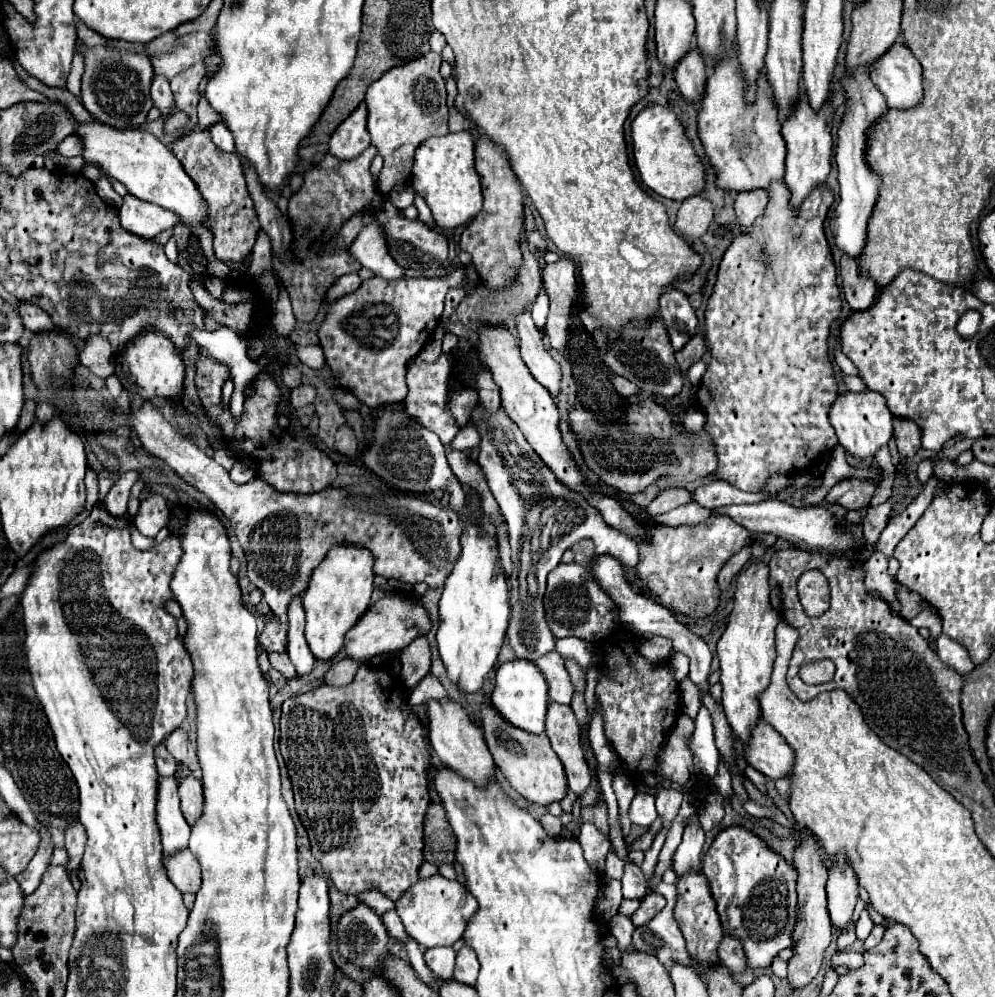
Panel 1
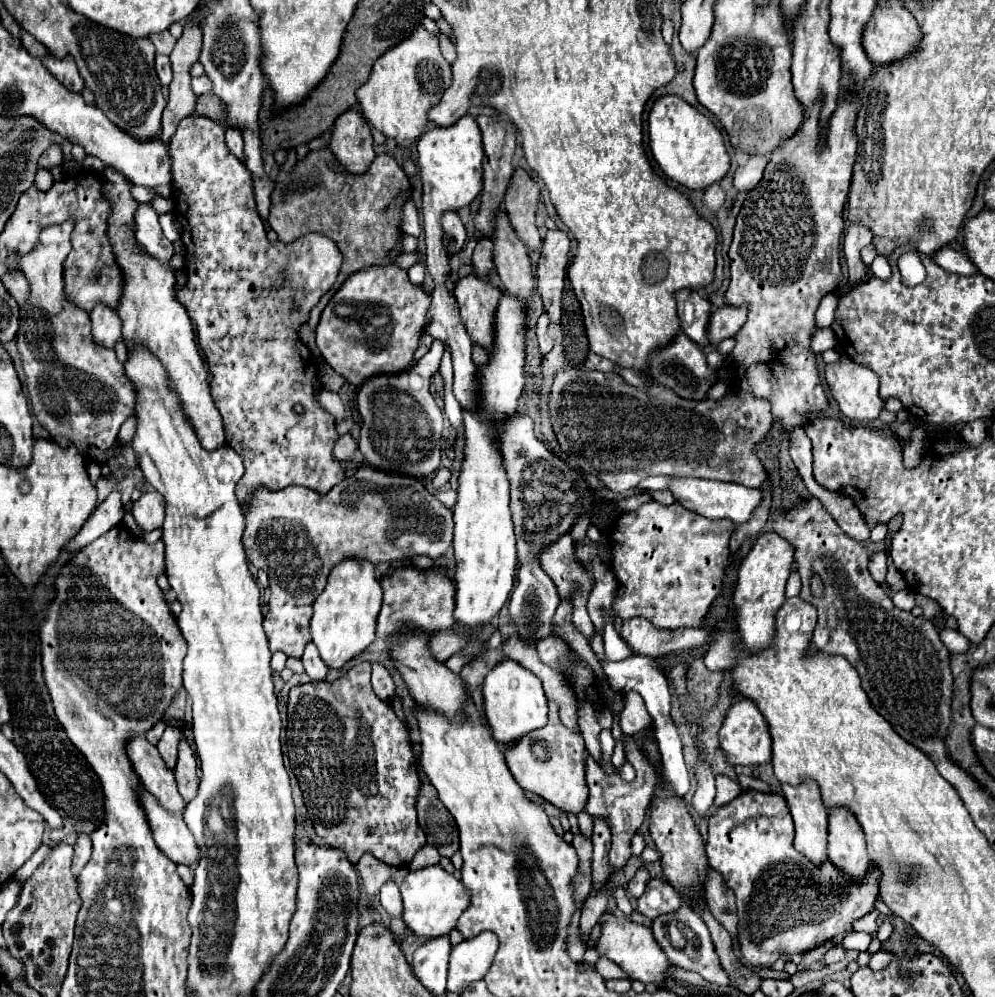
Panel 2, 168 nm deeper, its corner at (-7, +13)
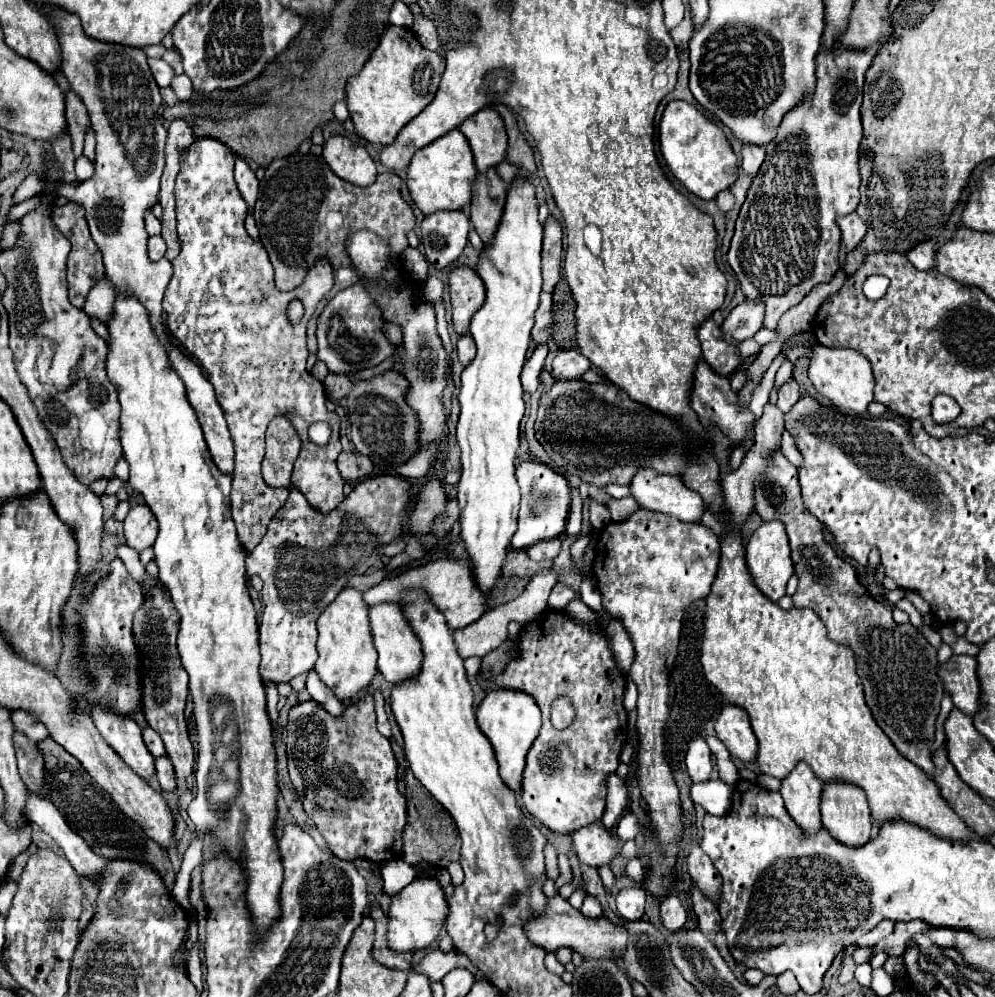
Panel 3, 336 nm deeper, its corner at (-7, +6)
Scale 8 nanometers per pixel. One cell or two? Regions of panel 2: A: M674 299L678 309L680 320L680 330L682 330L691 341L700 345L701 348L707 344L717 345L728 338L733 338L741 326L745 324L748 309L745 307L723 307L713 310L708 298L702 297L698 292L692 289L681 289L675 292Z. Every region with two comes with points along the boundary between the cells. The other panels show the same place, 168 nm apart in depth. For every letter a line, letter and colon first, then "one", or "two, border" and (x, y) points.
A: two, border (712, 309), (705, 325), (705, 339), (707, 343)

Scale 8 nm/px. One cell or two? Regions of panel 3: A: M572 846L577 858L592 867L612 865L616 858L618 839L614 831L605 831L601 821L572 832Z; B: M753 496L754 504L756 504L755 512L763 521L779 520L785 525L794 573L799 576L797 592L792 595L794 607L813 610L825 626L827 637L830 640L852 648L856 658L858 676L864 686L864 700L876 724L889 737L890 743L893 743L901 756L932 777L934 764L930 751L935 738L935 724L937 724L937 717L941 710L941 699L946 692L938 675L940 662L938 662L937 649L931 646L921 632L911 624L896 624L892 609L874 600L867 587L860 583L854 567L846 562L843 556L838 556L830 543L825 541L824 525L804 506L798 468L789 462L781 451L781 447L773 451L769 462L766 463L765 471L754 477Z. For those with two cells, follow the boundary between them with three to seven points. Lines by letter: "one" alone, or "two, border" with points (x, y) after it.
A: one
B: one

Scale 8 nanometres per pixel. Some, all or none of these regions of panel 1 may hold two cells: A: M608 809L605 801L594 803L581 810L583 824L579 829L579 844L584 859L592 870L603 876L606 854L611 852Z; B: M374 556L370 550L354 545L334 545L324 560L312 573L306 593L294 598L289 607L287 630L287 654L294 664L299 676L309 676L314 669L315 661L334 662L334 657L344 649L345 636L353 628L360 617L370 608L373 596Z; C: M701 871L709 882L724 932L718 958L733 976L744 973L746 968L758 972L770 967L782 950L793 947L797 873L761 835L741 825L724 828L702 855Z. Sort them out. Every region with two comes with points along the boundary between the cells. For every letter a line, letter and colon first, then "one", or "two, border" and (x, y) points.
A: two, border (583, 822), (591, 821), (607, 836)
B: two, border (301, 597), (301, 605), (304, 612), (305, 642), (315, 660)
C: two, border (724, 935), (730, 934), (734, 936), (741, 944), (746, 956), (747, 967)

